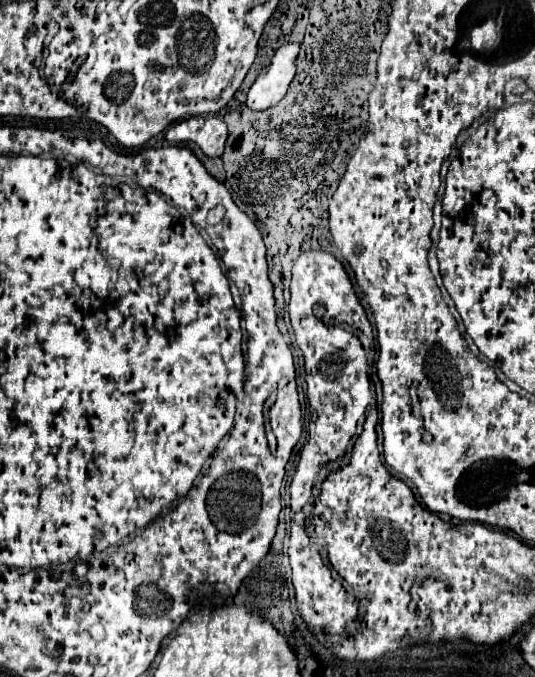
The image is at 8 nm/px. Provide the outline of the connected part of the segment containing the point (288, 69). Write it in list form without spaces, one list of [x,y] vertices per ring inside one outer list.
[[[286,43],[282,45],[268,67],[262,69],[262,73],[256,77],[254,85],[248,91],[248,107],[254,111],[264,111],[274,107],[288,91],[290,81],[296,73],[296,57],[298,57],[300,45],[298,43]]]

